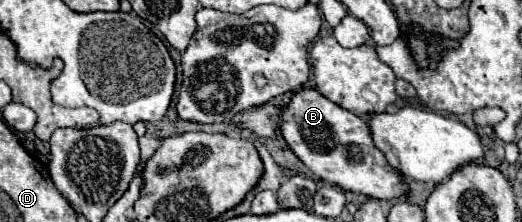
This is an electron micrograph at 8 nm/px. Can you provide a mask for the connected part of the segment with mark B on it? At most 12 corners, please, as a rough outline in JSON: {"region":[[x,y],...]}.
{"region":[[316,88],[280,118],[318,178],[384,200],[406,192],[366,120]]}

